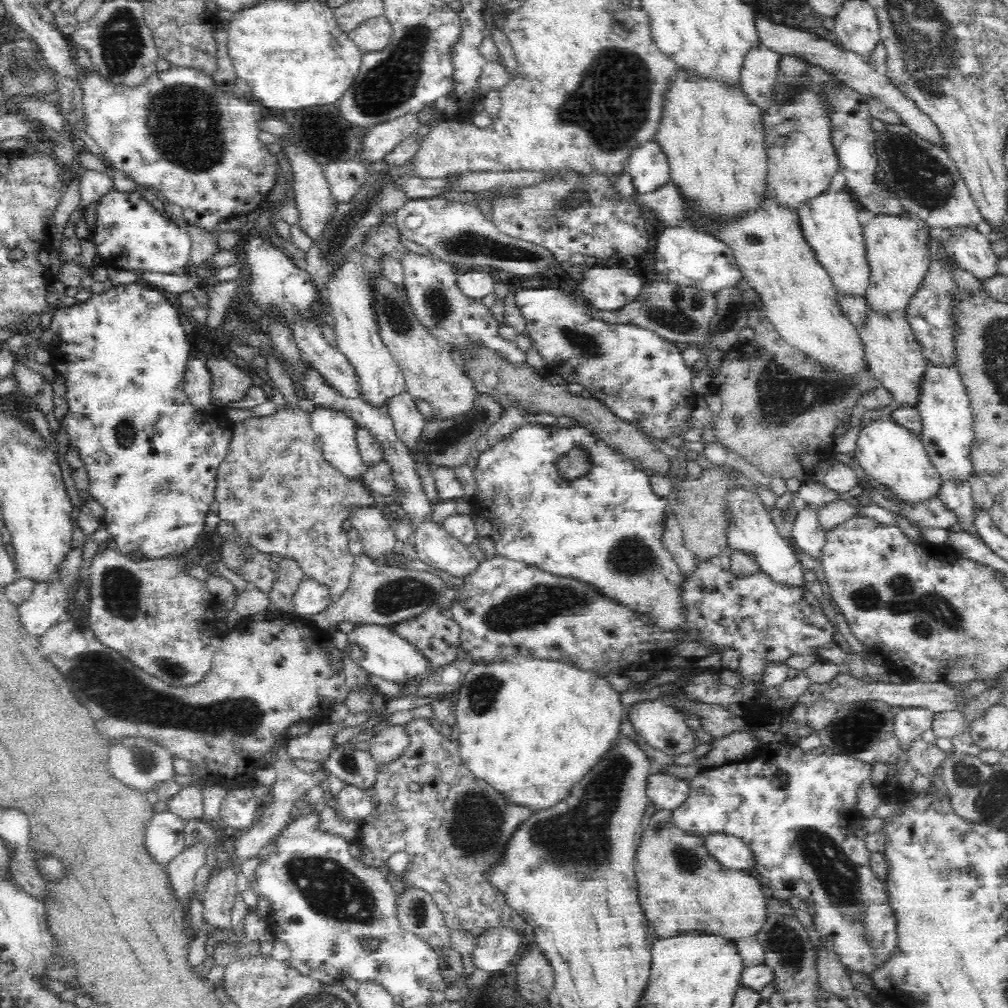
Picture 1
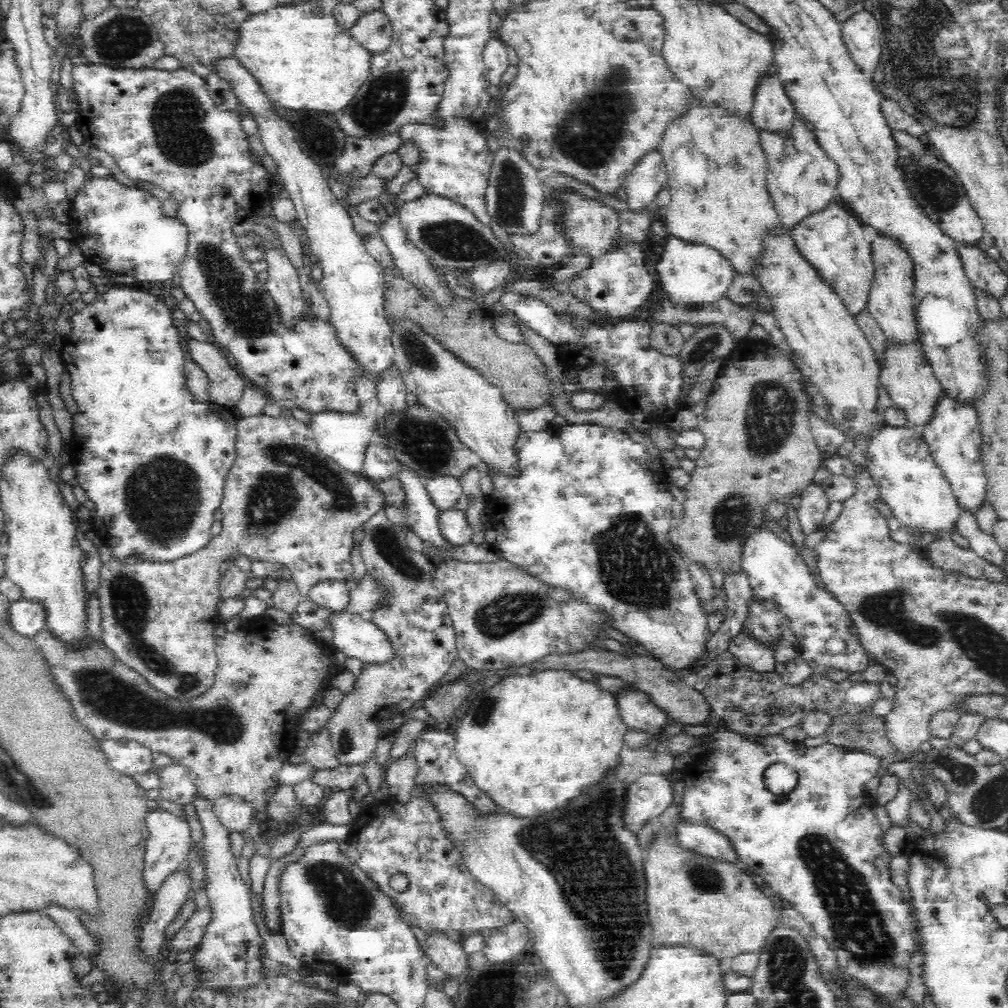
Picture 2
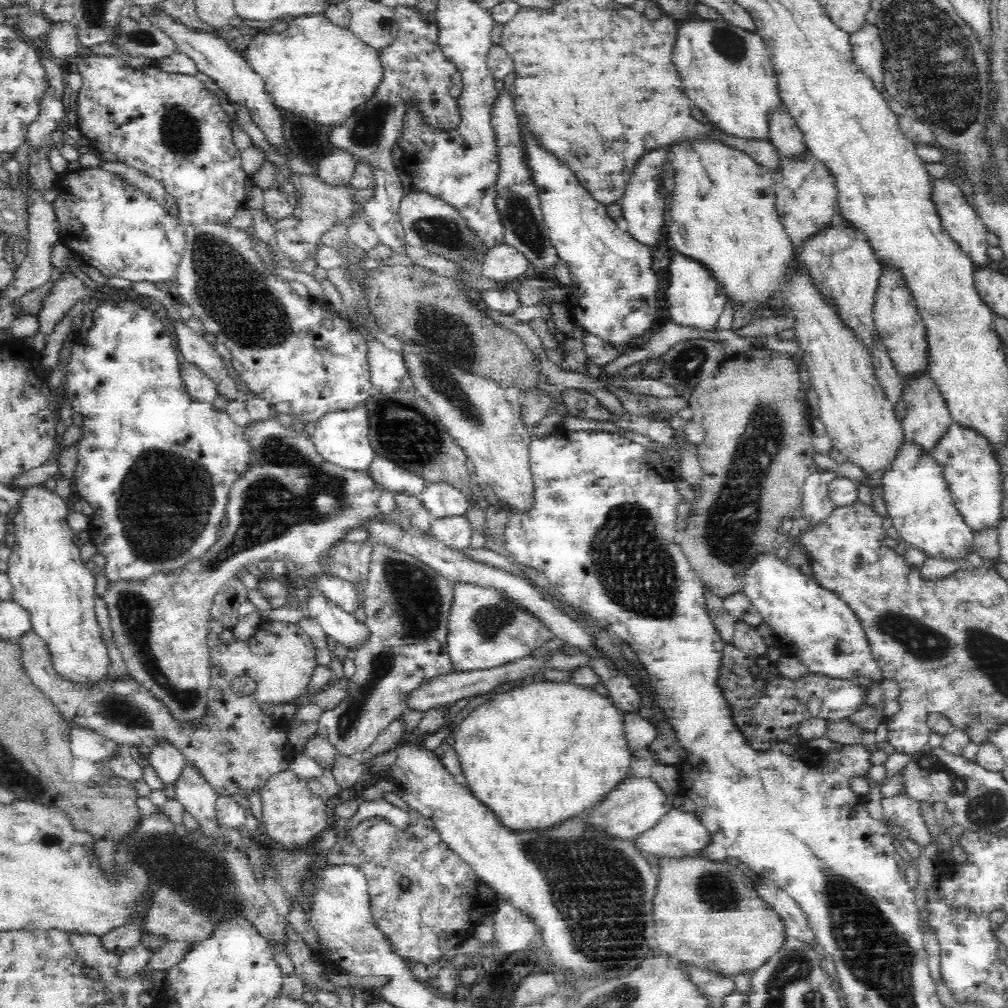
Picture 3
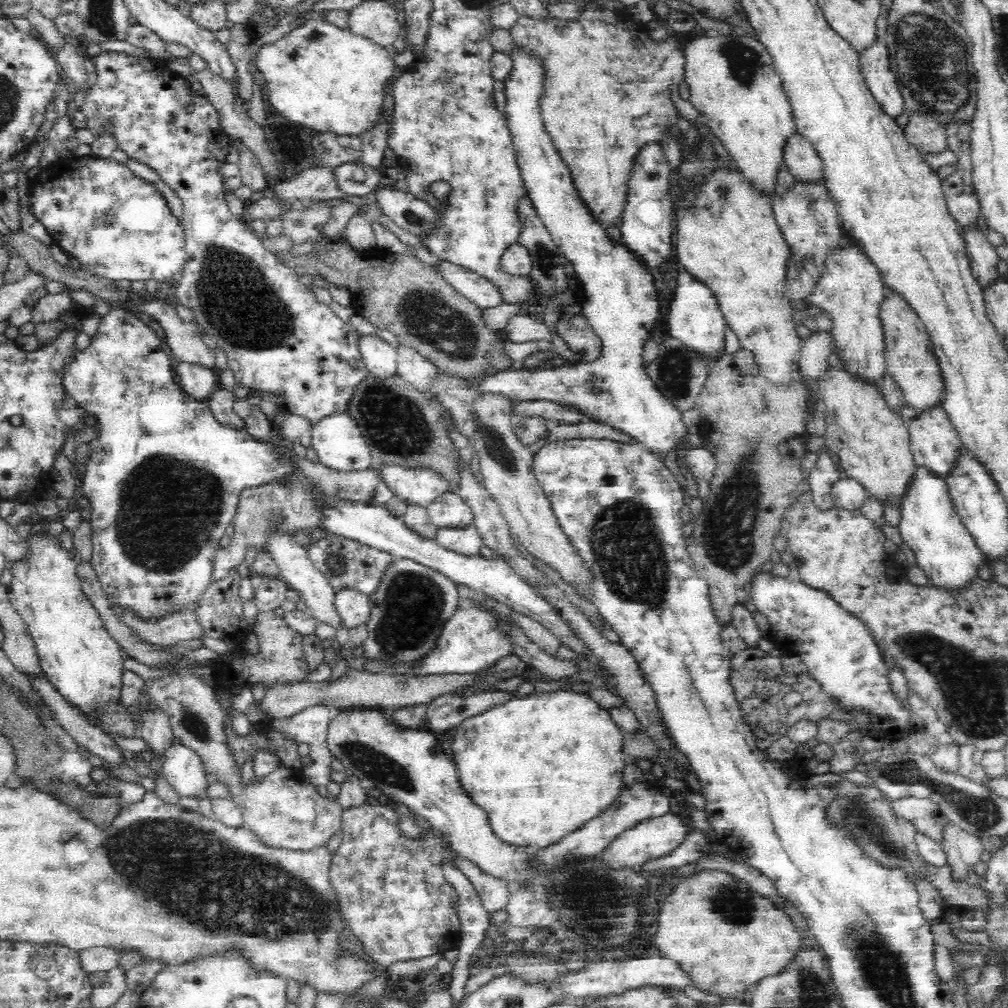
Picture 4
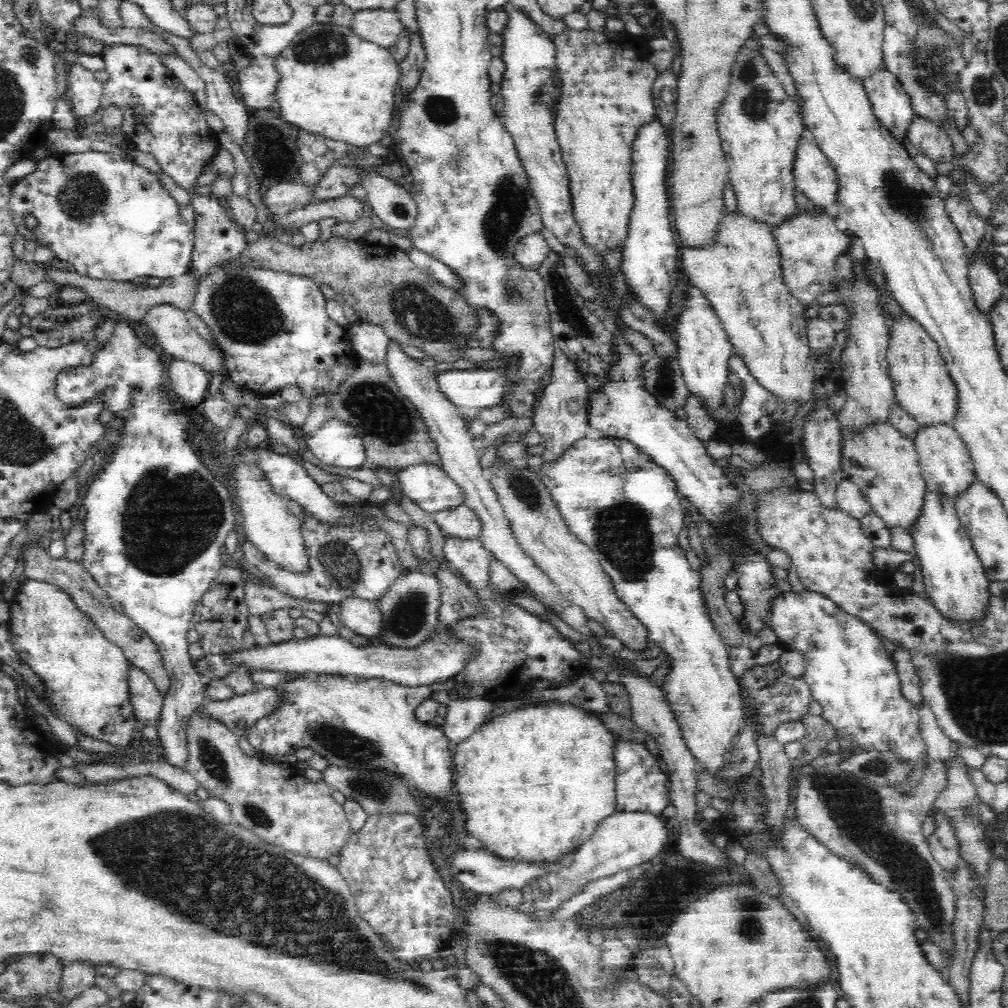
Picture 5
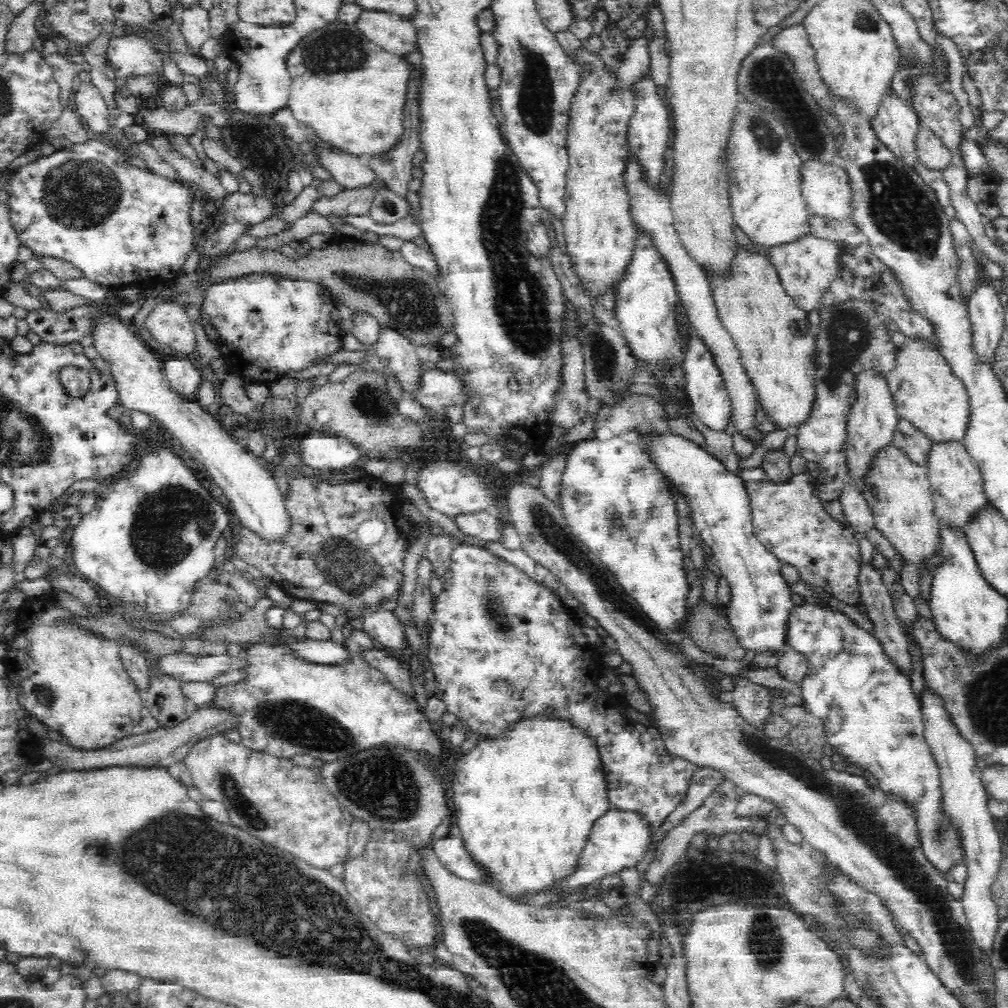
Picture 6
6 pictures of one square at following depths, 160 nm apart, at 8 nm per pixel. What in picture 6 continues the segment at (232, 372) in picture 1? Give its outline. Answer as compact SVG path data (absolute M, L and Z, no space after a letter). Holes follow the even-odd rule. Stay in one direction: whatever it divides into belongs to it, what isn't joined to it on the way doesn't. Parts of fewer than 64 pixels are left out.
M159 301L148 314L145 326L150 336L175 358L191 358L192 354L199 354L196 330L184 307L172 301Z

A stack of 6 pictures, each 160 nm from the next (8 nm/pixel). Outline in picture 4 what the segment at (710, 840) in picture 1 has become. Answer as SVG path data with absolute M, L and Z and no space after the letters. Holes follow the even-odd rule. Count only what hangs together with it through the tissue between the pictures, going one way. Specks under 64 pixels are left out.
M666 813L658 818L648 818L648 820L640 822L638 826L634 826L632 830L620 834L602 852L602 855L604 855L606 861L610 861L612 867L641 867L646 862L660 860L672 854L686 840L688 834L690 834L690 826L682 820L682 816L675 813Z

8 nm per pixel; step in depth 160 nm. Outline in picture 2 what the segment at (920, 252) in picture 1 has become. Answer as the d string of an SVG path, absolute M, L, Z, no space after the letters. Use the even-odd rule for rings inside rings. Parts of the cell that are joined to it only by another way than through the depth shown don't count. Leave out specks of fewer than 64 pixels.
M880 231L877 232L870 246L875 275L867 296L868 312L878 322L888 341L901 343L918 339L915 323L916 302L912 255L906 251L900 239L894 239L892 235L884 235Z

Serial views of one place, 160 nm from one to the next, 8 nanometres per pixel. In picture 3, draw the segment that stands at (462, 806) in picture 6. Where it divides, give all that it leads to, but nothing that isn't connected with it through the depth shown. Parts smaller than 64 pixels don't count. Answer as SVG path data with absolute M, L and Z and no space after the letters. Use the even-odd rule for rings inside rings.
M533 682L512 688L504 693L496 693L483 705L478 705L472 712L460 722L454 734L454 750L458 753L462 765L463 778L470 792L479 801L482 801L490 810L496 813L500 821L508 824L510 829L516 831L540 828L540 826L552 826L552 822L560 822L560 818L570 818L572 814L580 814L580 810L588 810L588 806L598 804L610 791L627 778L630 764L629 749L624 733L624 716L618 712L609 697L604 697L595 692L592 687L583 687L574 682Z

